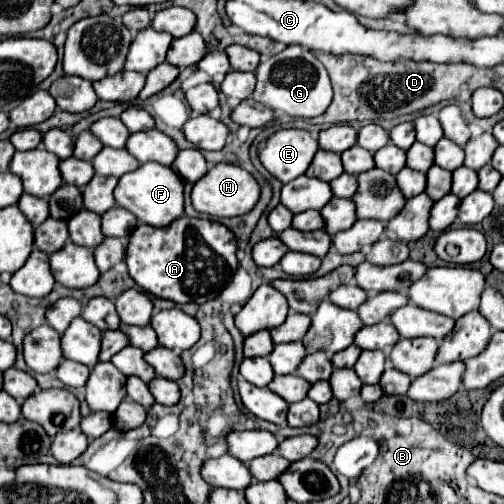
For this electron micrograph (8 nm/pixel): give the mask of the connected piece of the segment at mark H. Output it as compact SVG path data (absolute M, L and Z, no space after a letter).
M215 164L213 168L207 170L205 178L193 184L193 190L191 190L193 208L213 218L225 218L225 216L231 218L231 216L247 214L257 204L257 200L259 200L259 186L255 178L247 170L235 164Z

